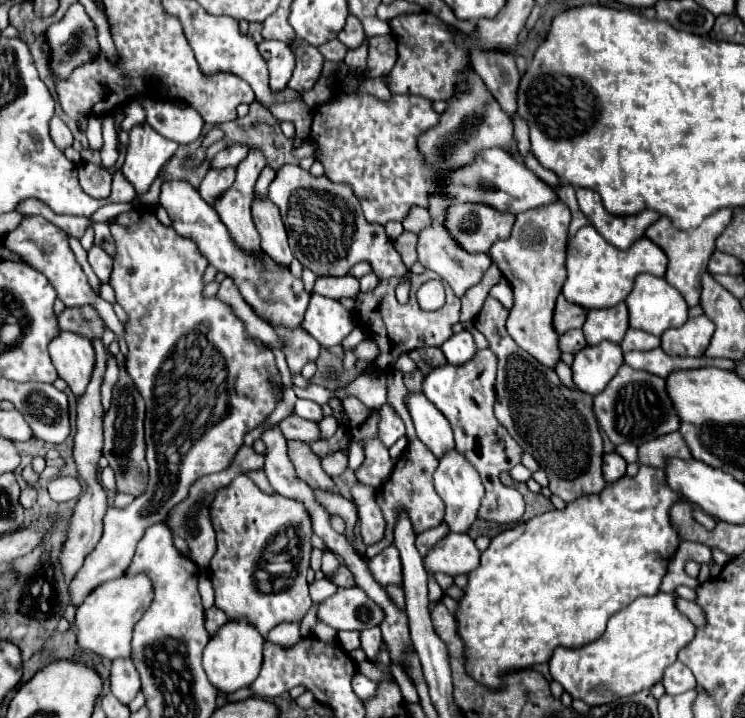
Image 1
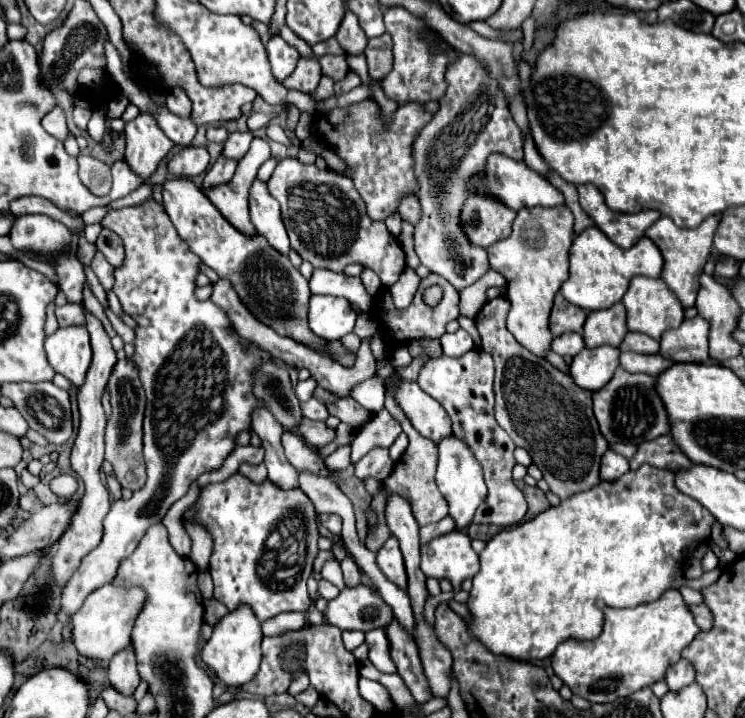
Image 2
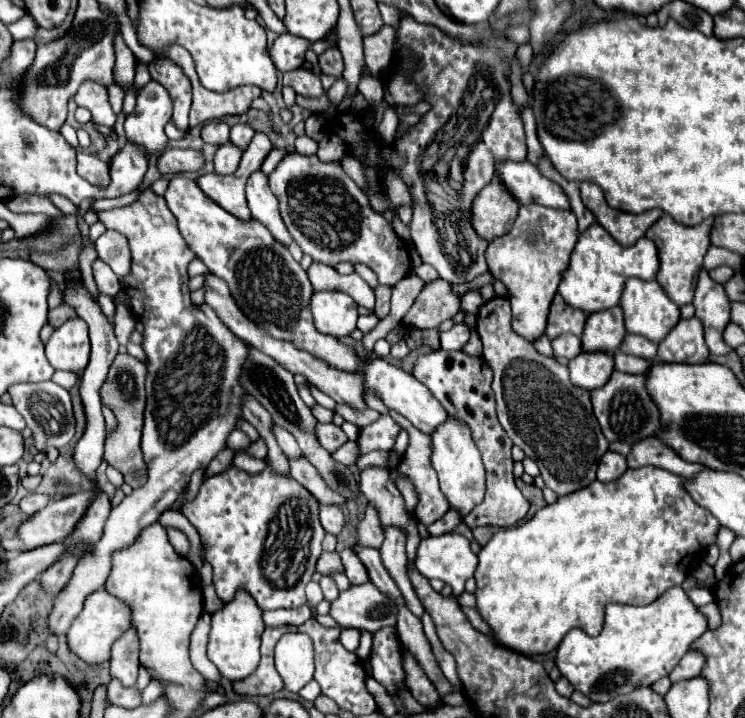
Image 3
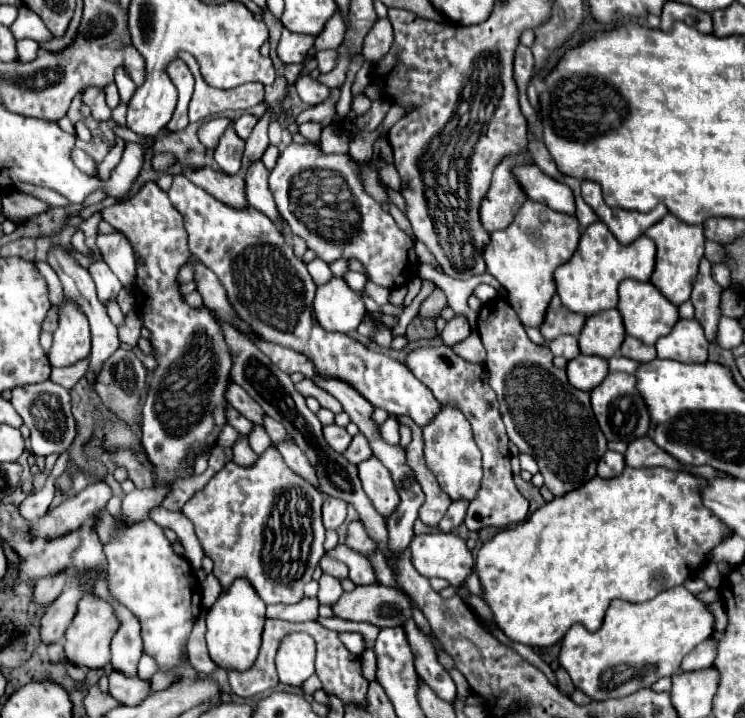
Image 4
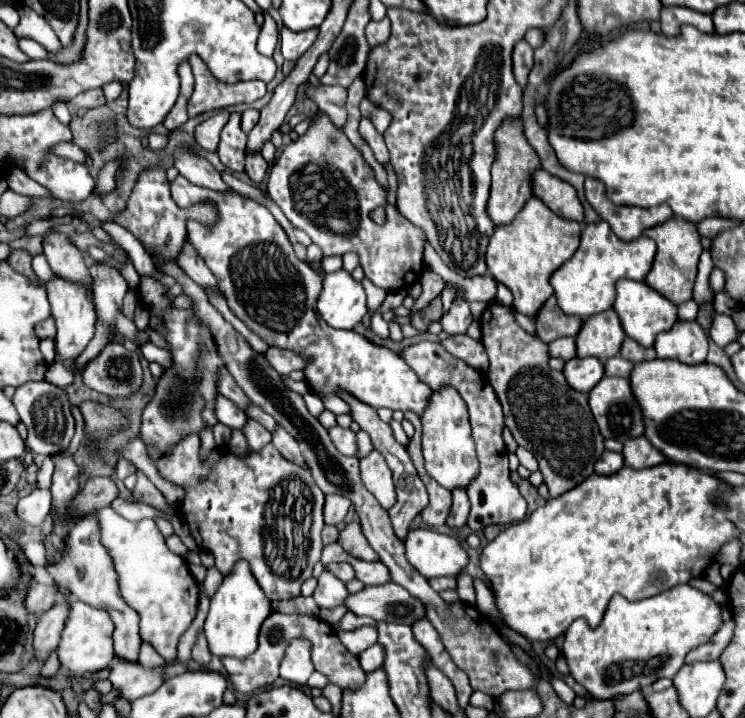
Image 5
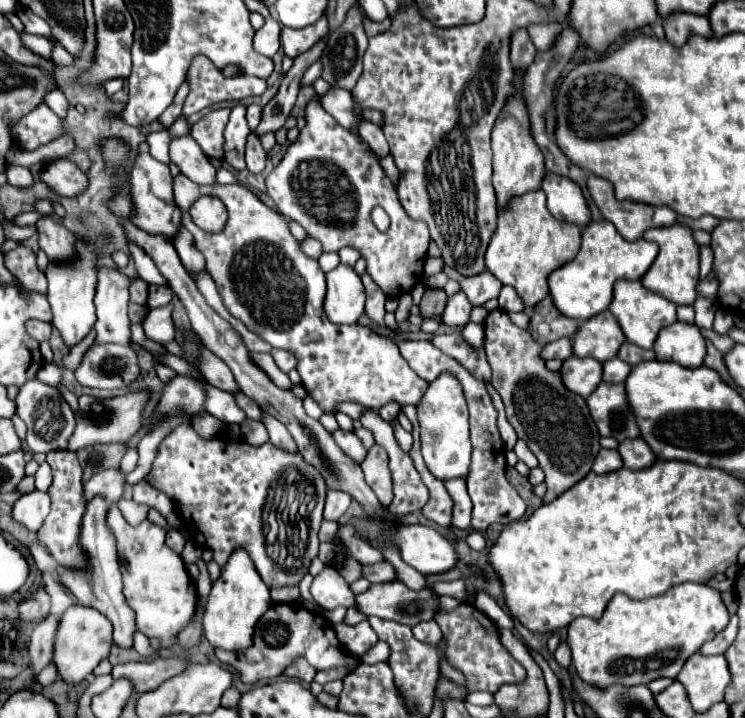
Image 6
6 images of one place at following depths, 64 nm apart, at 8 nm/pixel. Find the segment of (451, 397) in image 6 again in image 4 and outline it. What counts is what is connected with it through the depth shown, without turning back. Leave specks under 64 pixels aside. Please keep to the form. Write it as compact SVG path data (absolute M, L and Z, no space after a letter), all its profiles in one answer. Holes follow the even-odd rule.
M442 406L442 412L436 416L436 420L432 420L430 426L424 428L424 444L426 464L438 478L440 488L452 500L472 502L478 496L482 482L482 456L478 446L474 444L466 416L462 416L456 408Z

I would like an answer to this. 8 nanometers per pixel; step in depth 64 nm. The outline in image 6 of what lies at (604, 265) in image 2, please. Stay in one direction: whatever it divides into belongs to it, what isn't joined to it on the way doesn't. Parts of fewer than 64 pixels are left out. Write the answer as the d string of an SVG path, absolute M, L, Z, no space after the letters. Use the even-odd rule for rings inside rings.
M608 220L590 222L582 230L582 246L576 258L566 262L564 266L560 266L548 276L550 296L556 308L564 316L570 316L576 320L588 320L590 316L596 316L598 312L610 306L612 288L618 278L640 280L650 268L650 264L654 262L656 254L658 254L658 246L654 242L648 242L644 238L636 242L628 242L616 232L614 224L610 224Z

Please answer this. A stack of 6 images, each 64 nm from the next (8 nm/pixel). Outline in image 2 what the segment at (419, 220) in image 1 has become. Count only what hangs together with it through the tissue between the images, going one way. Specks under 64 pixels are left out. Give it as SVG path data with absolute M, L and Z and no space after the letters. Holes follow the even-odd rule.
M408 196L406 200L402 200L402 204L400 204L400 218L404 222L410 222L412 226L416 226L420 216L422 216L422 208L420 208L420 202L414 196Z

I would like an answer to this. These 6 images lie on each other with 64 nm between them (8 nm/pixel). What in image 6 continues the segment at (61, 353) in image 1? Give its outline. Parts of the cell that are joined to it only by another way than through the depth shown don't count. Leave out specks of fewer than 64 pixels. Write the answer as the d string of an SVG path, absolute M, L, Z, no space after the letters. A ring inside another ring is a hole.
M102 240L96 242L94 248L78 242L78 266L74 268L58 268L58 264L48 264L46 278L48 278L48 304L52 306L52 324L60 330L62 340L68 348L76 346L82 338L90 334L96 322L96 308L94 308L94 290L96 290L96 258L102 256L100 248Z

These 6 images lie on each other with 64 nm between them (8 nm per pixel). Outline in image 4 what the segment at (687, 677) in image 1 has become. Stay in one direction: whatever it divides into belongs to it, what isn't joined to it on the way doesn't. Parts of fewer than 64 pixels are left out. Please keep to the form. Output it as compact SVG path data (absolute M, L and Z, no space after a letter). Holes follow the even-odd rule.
M704 640L702 644L698 644L690 654L684 656L680 670L682 672L694 672L694 670L702 670L702 668L710 668L714 662L714 640Z

